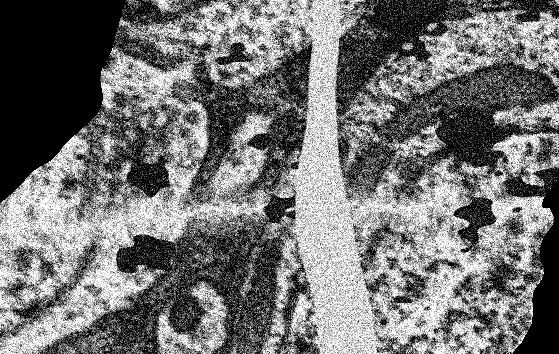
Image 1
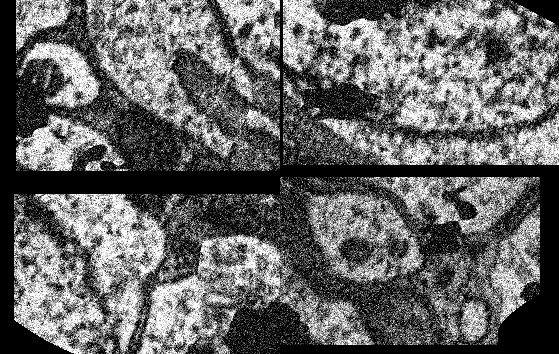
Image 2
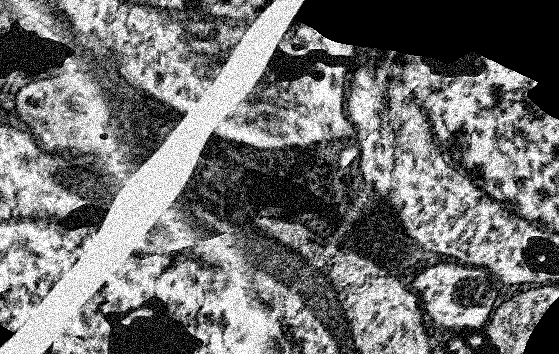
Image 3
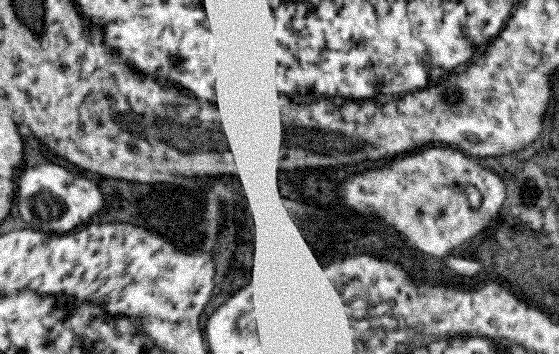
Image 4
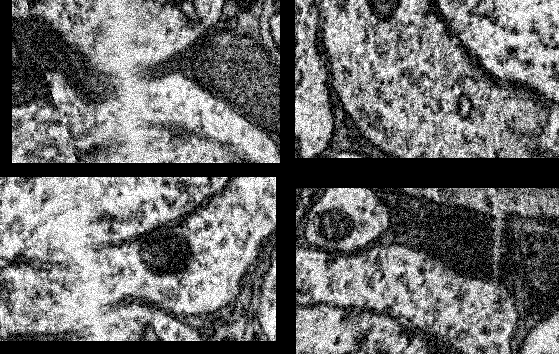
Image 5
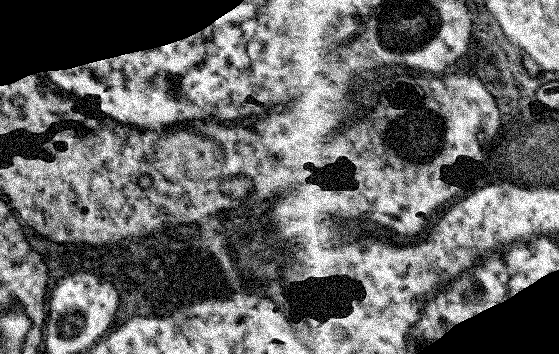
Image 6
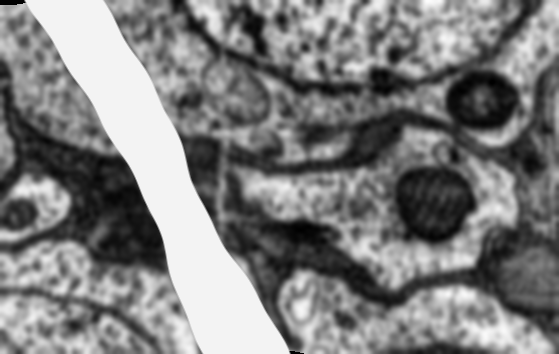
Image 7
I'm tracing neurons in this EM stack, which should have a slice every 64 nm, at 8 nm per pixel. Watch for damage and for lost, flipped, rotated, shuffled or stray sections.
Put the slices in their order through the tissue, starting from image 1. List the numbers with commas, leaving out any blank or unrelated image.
1, 3, 2, 4, 5, 6, 7

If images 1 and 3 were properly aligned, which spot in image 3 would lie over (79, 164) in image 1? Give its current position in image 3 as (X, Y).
(214, 12)

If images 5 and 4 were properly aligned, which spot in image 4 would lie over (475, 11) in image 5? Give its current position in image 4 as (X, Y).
(119, 5)

